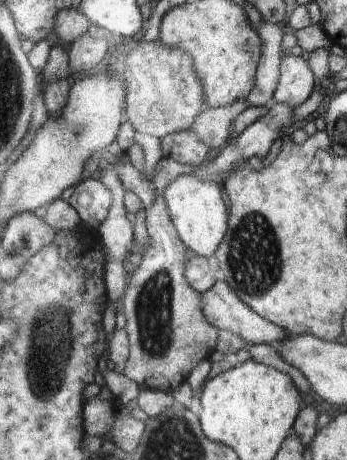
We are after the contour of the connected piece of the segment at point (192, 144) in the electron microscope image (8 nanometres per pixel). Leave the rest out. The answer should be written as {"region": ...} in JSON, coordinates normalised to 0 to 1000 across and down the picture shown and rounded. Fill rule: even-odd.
{"region":[[[533,280],[487,291],[464,307],[473,341],[516,354],[545,354],[550,361],[579,361],[591,354],[602,324],[568,302],[562,287]]]}

